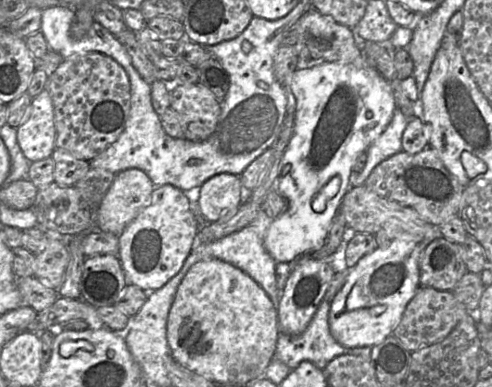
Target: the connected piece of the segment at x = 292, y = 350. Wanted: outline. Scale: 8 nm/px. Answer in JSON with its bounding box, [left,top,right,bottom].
[274,299,372,370]

